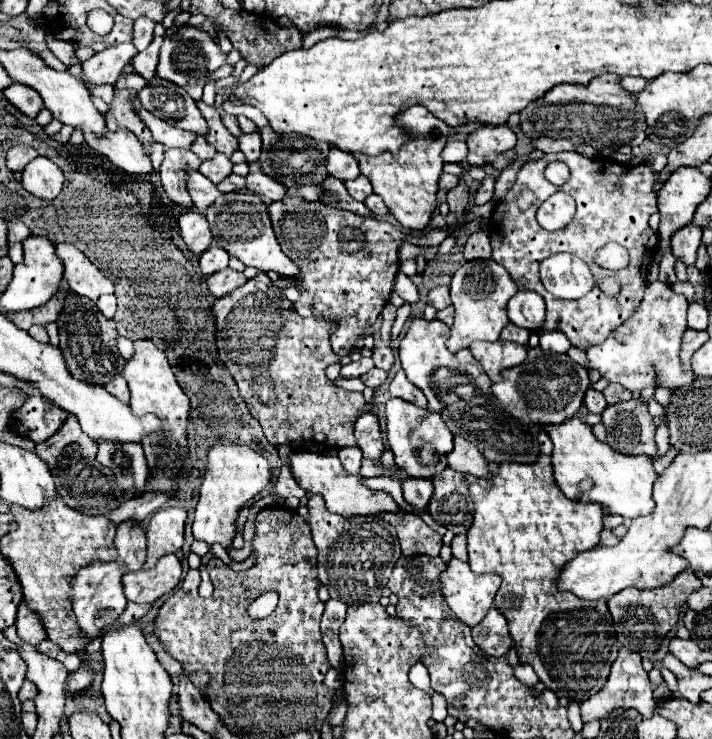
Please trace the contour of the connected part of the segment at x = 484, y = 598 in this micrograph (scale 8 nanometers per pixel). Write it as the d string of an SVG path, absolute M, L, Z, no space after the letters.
M452 559L440 581L444 601L454 615L468 627L476 627L490 611L502 579L498 575L476 575L468 563Z

